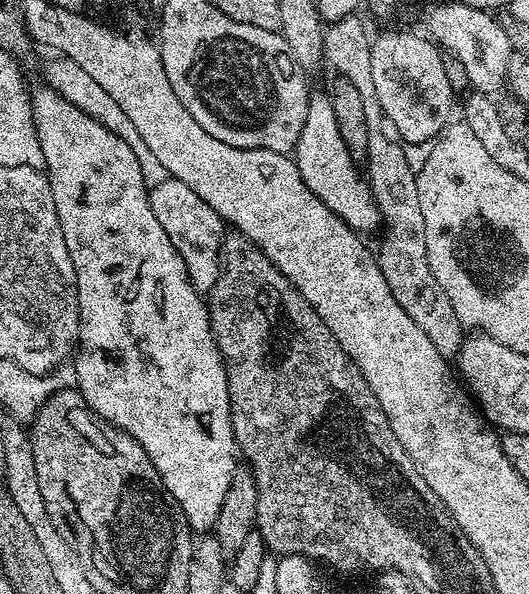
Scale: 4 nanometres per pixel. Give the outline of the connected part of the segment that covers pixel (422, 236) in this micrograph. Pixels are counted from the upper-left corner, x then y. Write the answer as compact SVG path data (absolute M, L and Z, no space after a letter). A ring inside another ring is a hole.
M359 16L344 17L340 21L333 21L324 30L324 61L333 70L335 76L350 79L351 85L358 87L362 95L362 104L366 106L366 123L368 124L368 152L366 154L366 180L372 186L372 194L376 200L376 206L382 218L382 234L384 238L380 241L378 248L378 260L382 275L386 275L386 283L390 283L390 291L394 291L394 299L426 331L430 343L438 347L442 356L452 359L460 352L460 346L464 344L466 336L465 326L460 323L458 311L454 311L454 303L450 303L450 295L434 279L434 271L430 271L430 263L426 255L426 219L422 215L422 199L418 199L418 183L416 182L417 170L409 163L404 154L405 146L399 140L390 138L384 134L386 129L386 118L380 109L380 104L374 91L374 70L370 63L370 51L372 41L368 37L368 29L359 21Z

